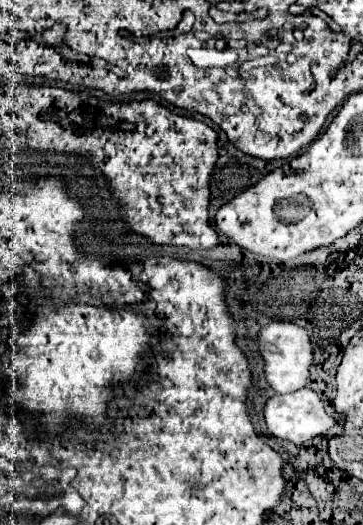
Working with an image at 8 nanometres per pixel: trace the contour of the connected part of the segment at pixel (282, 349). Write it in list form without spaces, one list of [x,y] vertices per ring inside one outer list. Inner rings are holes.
[[[273,321],[259,331],[257,343],[265,363],[267,385],[275,393],[293,393],[305,387],[309,377],[309,367],[313,363],[313,341],[309,339],[309,333],[303,327],[289,321]]]

